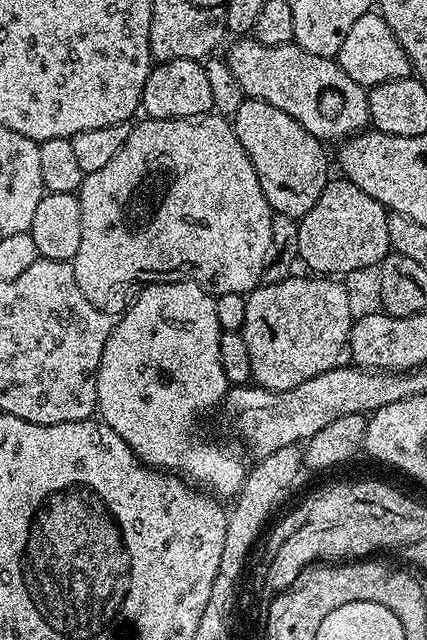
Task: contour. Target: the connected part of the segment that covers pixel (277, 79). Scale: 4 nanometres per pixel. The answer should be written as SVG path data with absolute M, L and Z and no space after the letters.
M240 37L233 43L236 44L226 54L226 62L230 73L234 73L238 79L238 85L242 85L247 98L274 105L274 109L282 109L282 113L294 117L294 121L301 123L315 139L321 141L343 141L360 134L369 126L368 91L360 87L358 81L350 81L350 77L346 77L335 59L306 53L306 49L302 49L295 41L286 45L262 45L257 39Z

